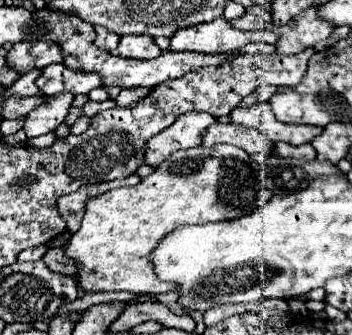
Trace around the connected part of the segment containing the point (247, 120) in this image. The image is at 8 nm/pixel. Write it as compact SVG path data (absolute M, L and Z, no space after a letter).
M259 102L255 106L237 106L231 112L231 118L235 124L255 128L259 130L269 142L287 142L287 144L305 144L311 142L315 136L321 134L321 126L309 126L309 124L281 124L269 102Z

